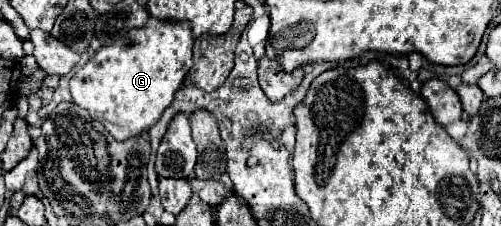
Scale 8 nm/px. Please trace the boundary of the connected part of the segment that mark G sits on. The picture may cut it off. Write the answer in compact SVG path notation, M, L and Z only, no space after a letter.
M150 17L144 27L136 27L112 45L102 47L80 71L76 71L76 75L70 79L72 101L86 109L92 119L104 123L114 139L130 139L150 129L172 103L174 93L180 89L186 73L192 67L192 43L194 35L186 21L164 21Z

